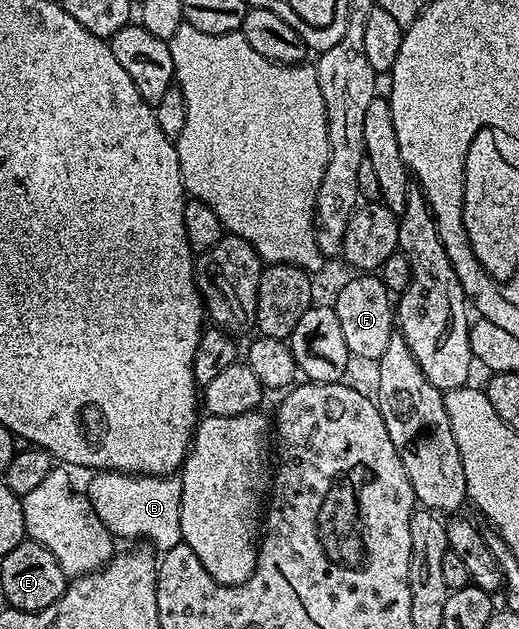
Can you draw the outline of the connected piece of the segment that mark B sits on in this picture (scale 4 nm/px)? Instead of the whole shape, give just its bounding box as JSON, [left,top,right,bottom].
[83,471,182,552]

